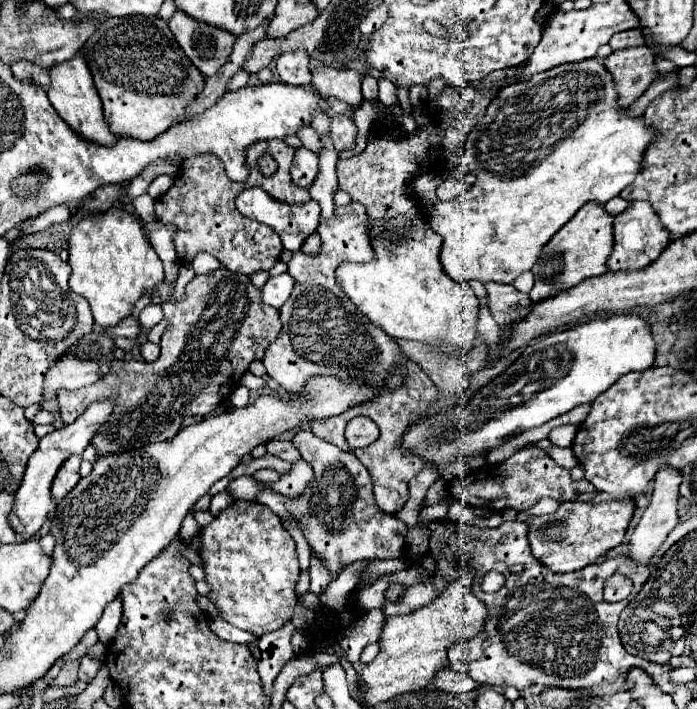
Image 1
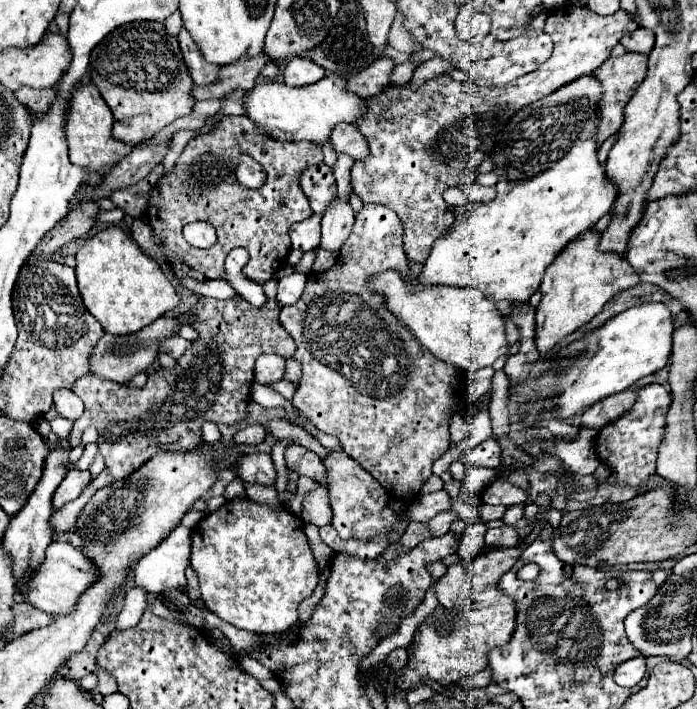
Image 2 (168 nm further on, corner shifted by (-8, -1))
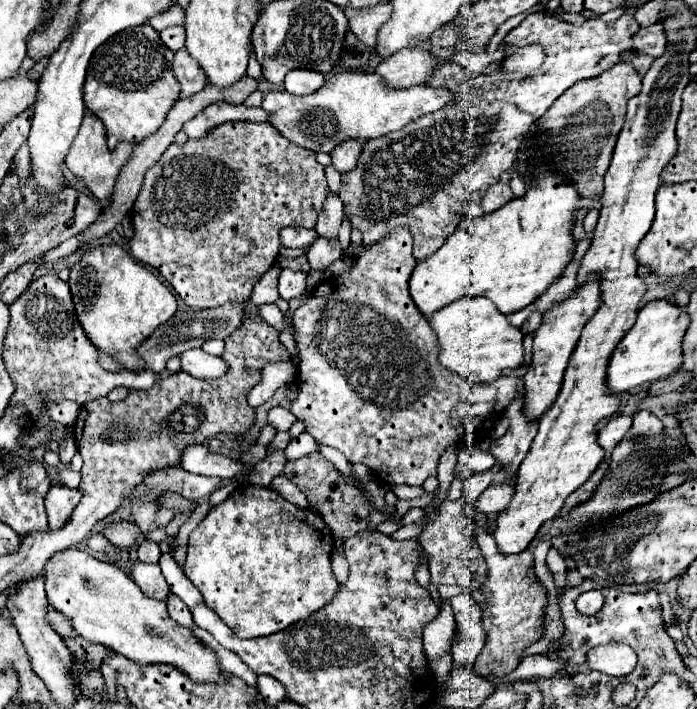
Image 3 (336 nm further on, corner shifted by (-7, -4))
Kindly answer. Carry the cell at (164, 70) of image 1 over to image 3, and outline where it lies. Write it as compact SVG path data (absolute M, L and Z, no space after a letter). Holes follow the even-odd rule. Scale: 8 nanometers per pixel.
M150 24L126 28L96 48L96 52L90 60L90 66L88 66L88 74L86 74L82 92L84 92L86 110L104 124L108 148L114 150L116 144L122 140L140 142L162 126L162 122L166 120L168 108L172 108L172 104L178 98L178 88L180 88L178 80L172 76L172 70L170 70L172 56L174 54L168 48L164 48L158 32Z

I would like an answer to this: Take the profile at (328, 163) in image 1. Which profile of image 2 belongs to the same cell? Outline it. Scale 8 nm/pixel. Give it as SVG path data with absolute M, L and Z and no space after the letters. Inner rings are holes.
M335 197L323 215L321 247L327 251L339 251L343 241L349 237L353 229L353 221L355 221L355 211L349 205L349 201L345 203L345 199Z

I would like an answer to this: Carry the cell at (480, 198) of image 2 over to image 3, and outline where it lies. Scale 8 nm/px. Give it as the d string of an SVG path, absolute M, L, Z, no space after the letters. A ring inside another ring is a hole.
M494 184L492 188L488 188L488 194L484 194L482 208L486 214L490 214L490 212L496 212L498 208L502 208L512 198L514 198L514 194L508 184Z

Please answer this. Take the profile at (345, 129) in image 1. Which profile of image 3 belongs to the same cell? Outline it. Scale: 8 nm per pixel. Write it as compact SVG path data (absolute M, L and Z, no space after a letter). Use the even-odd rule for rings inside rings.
M346 140L344 144L332 150L332 164L338 172L350 172L356 166L356 160L362 152L362 144L358 140Z

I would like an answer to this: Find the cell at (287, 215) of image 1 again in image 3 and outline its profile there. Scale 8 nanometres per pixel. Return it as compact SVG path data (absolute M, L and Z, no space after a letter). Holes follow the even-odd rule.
M288 226L280 230L280 242L286 248L302 248L306 250L316 240L316 230L306 230L300 226Z

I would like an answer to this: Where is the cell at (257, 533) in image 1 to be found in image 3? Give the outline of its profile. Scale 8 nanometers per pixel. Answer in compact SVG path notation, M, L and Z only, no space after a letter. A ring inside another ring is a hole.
M242 484L222 504L212 506L208 516L192 530L186 578L200 590L206 606L212 608L238 638L268 636L312 616L332 602L338 590L330 568L332 546L332 532L318 512L294 506L272 488Z

